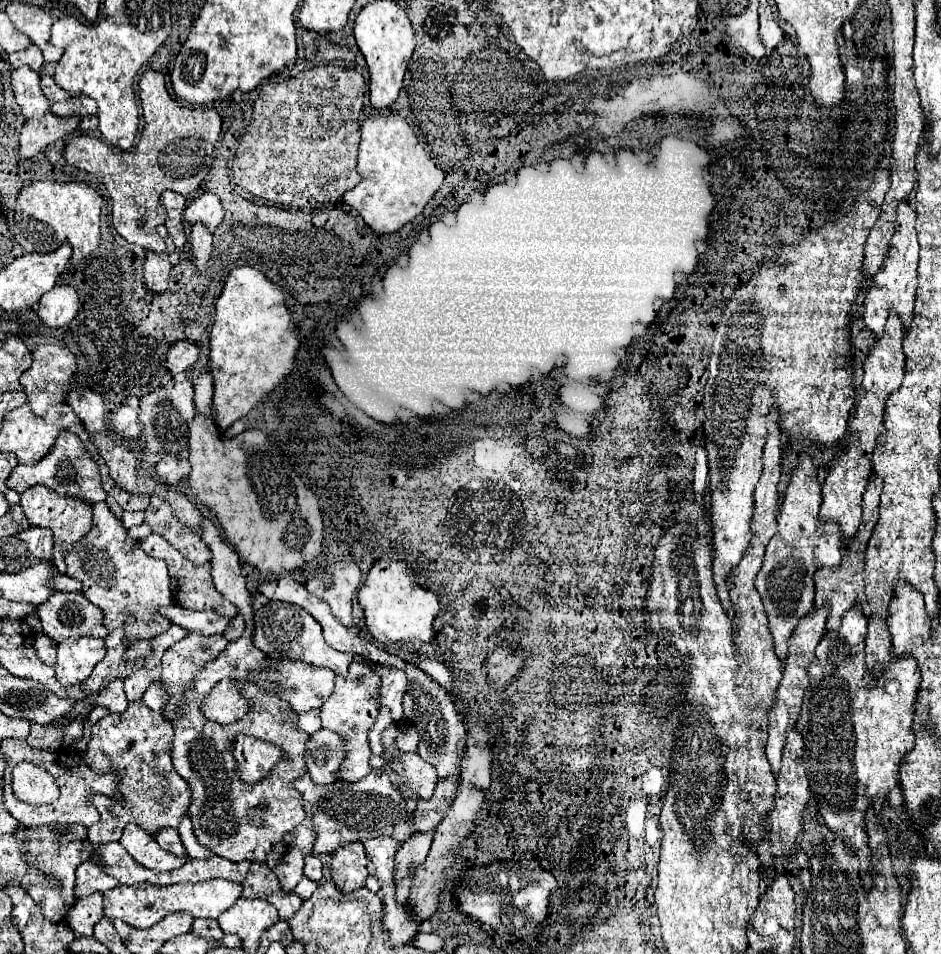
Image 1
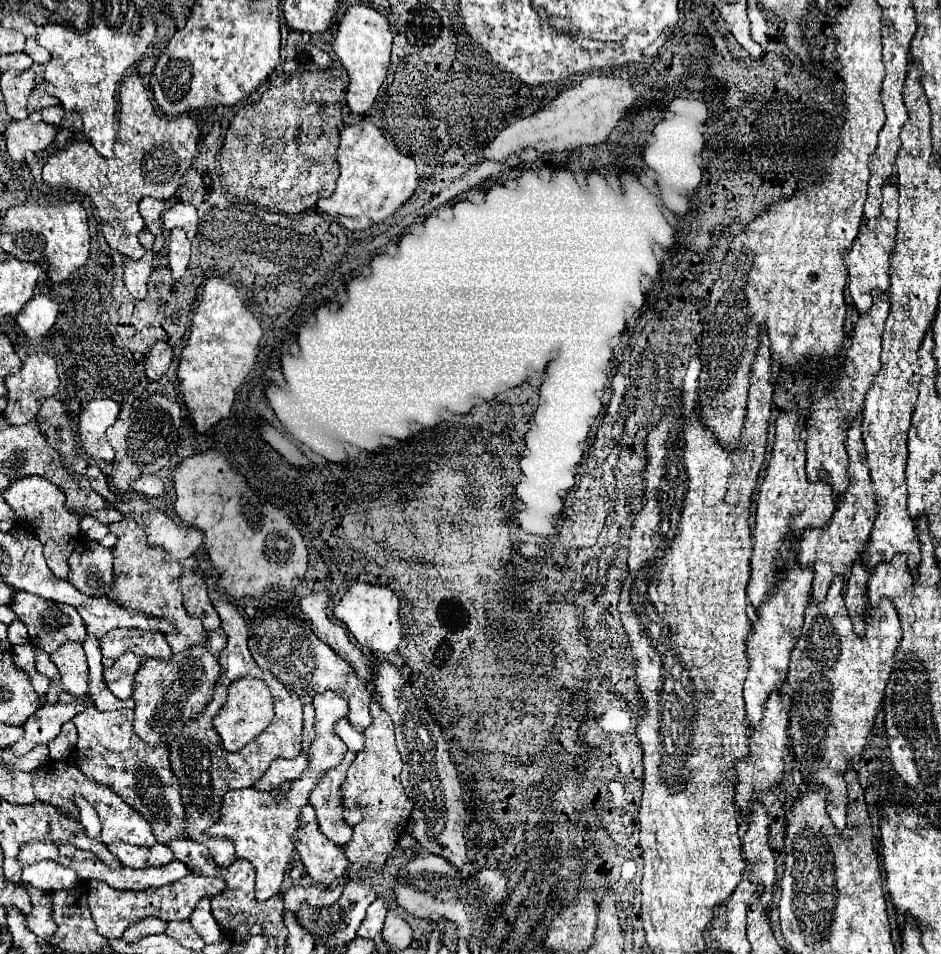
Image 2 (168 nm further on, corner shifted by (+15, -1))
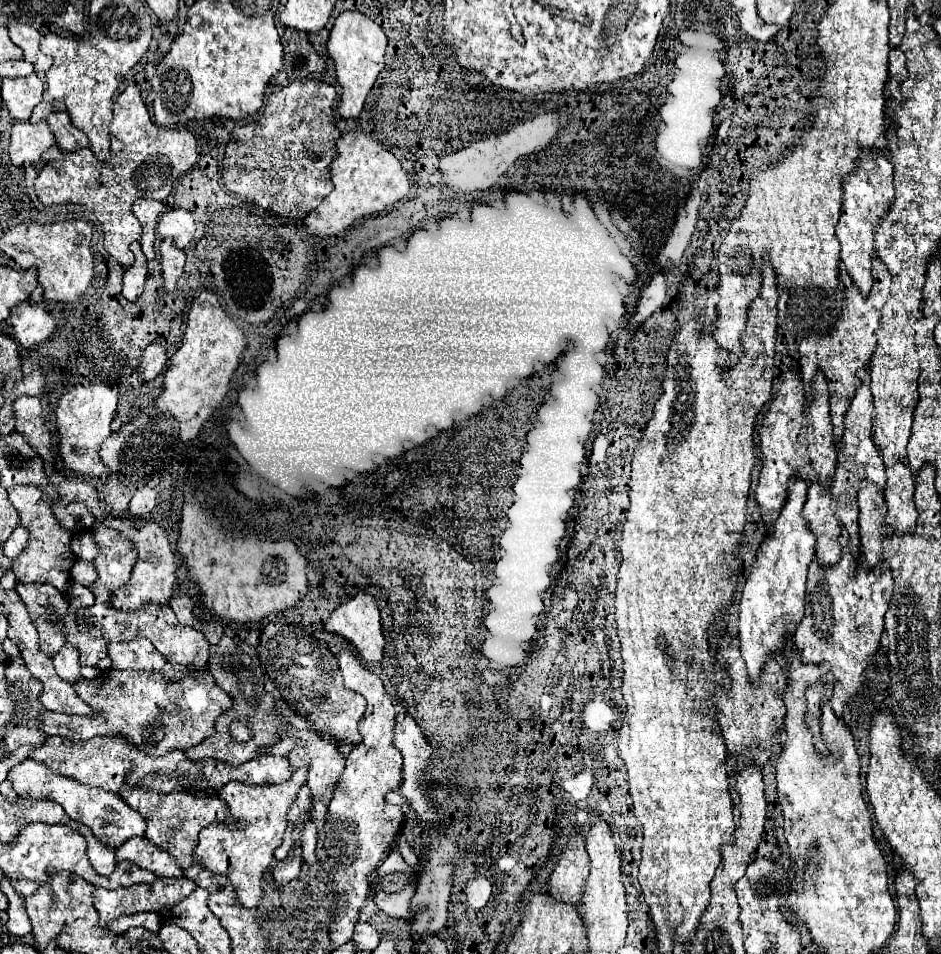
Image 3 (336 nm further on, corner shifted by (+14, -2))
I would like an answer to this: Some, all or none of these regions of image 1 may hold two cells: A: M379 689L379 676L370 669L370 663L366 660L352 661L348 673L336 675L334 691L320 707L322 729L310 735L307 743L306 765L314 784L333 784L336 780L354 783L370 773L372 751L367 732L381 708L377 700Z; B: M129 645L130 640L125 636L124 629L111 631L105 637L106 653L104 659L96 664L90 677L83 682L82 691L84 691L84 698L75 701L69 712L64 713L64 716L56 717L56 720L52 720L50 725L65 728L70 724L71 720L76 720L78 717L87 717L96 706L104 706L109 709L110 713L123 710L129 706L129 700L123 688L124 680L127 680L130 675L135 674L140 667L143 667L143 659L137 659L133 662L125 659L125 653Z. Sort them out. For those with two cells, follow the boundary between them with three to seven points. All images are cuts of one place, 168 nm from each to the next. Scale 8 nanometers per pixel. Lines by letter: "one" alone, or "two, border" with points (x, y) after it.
A: two, border (322, 728), (325, 727), (334, 732), (343, 741), (344, 756), (335, 771), (336, 779)
B: two, border (123, 681), (121, 679), (112, 681), (97, 696), (97, 705)

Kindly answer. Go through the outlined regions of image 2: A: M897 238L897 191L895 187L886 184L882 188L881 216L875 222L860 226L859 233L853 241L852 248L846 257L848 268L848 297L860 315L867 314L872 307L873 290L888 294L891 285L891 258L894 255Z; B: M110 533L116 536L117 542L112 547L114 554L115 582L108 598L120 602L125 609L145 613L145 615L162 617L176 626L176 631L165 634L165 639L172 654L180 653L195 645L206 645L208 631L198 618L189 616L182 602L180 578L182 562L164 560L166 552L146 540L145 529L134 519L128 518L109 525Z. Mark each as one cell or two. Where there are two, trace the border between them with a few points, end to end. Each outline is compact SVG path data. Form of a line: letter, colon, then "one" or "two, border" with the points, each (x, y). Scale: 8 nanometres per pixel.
A: one
B: one

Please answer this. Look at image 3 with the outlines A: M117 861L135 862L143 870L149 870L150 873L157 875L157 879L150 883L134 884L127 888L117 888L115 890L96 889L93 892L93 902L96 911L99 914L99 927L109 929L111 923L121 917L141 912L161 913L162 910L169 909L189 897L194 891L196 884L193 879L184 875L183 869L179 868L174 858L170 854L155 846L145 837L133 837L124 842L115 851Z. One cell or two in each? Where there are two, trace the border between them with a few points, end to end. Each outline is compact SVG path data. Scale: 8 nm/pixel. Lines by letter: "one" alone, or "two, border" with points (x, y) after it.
A: two, border (184, 877), (170, 877), (157, 879)

